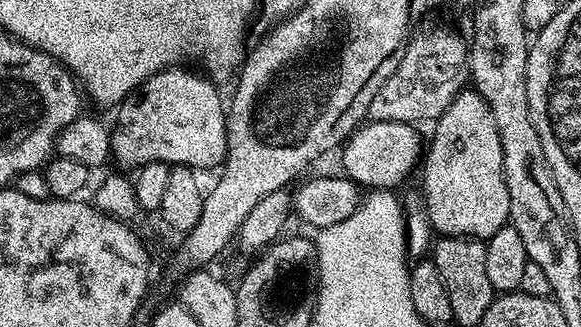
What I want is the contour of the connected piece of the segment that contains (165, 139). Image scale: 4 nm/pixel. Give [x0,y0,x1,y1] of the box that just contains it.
[111,65,229,169]

